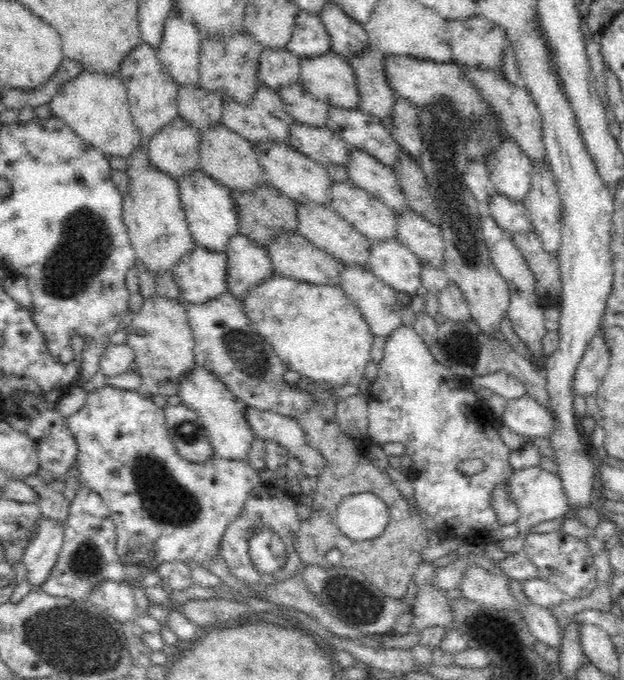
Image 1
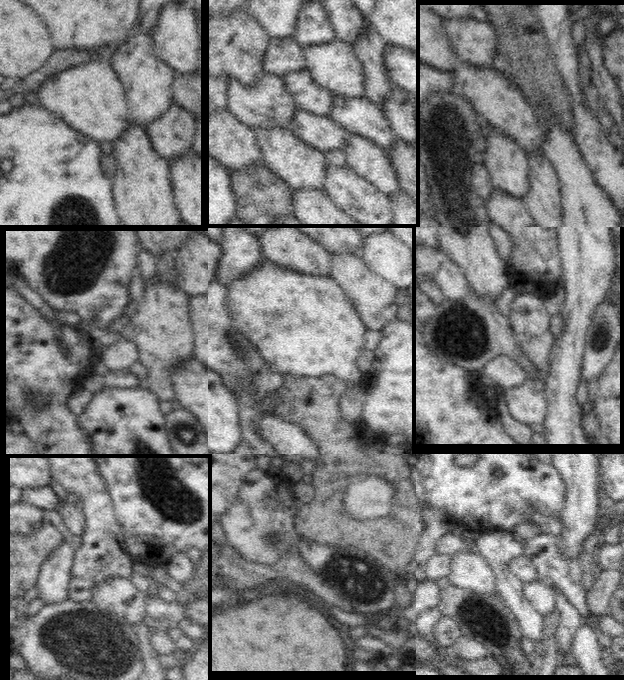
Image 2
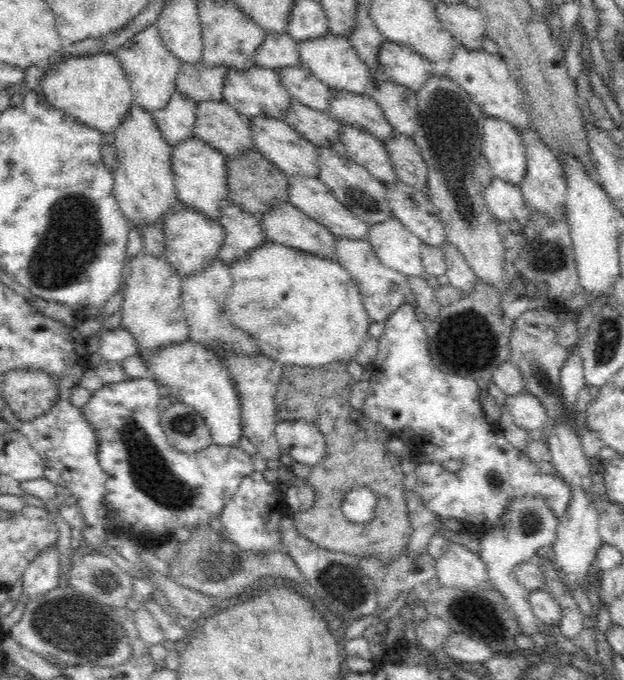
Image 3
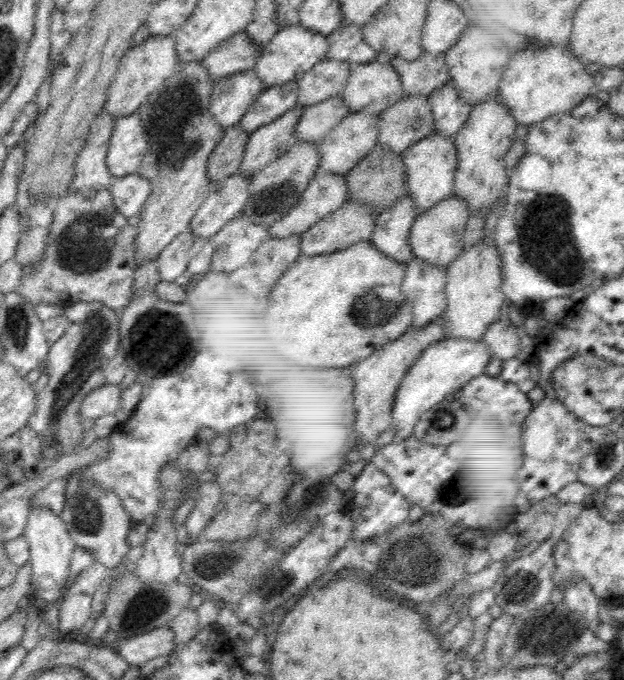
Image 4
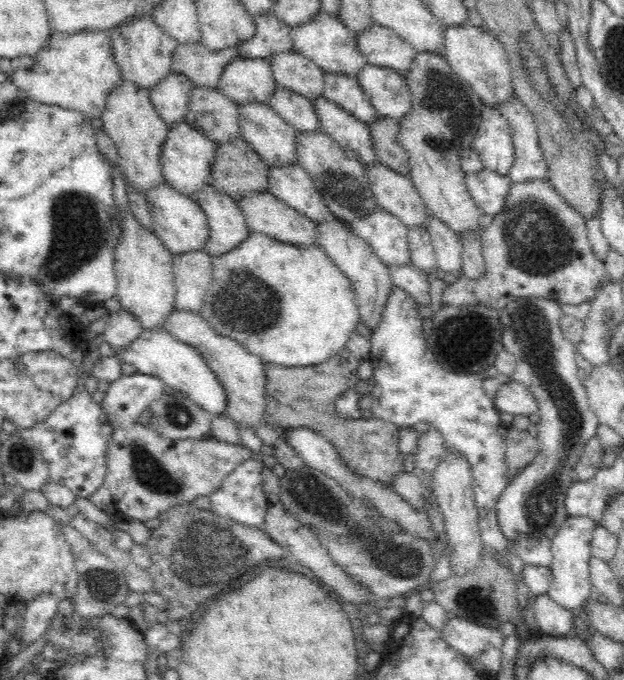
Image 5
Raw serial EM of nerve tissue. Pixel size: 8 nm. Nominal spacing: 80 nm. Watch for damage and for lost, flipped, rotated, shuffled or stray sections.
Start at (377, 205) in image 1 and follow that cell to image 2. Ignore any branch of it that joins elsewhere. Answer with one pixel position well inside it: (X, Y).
(360, 201)

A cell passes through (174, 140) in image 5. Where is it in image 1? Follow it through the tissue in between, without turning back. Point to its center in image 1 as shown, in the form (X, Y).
(212, 218)

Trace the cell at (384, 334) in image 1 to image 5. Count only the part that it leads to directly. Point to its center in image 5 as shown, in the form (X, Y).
(372, 281)

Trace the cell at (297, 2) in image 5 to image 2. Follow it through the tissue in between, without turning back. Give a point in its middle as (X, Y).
(313, 28)

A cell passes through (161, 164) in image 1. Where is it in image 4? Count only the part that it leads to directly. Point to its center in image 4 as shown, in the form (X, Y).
(449, 113)

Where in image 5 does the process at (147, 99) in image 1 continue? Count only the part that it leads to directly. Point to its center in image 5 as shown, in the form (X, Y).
(144, 52)

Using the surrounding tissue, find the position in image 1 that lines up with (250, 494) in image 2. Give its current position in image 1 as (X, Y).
(249, 503)

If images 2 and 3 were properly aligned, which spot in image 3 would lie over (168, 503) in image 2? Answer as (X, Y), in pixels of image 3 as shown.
(162, 496)

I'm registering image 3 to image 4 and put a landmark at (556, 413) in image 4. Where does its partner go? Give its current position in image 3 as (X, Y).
(67, 413)

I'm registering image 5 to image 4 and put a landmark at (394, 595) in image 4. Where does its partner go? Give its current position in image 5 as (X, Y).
(229, 595)

